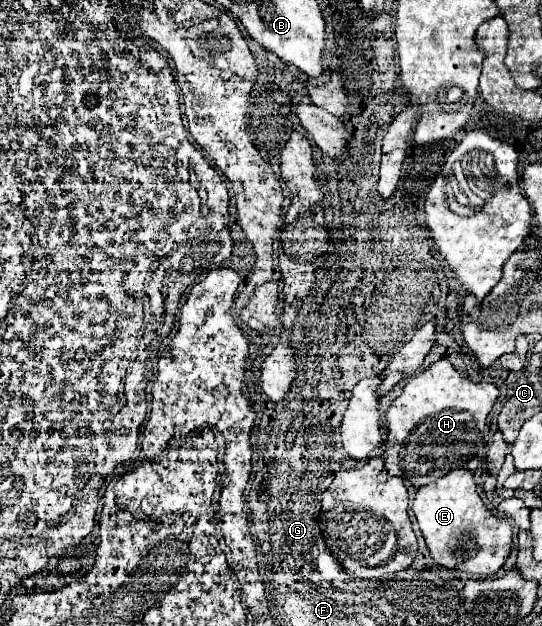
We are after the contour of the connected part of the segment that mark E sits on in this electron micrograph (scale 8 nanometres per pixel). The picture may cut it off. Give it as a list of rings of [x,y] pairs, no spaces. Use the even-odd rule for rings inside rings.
[[[453,469],[439,481],[419,487],[415,493],[413,515],[421,527],[431,557],[447,569],[473,571],[473,575],[489,577],[503,567],[511,553],[511,525],[495,517],[483,505],[469,469]]]

